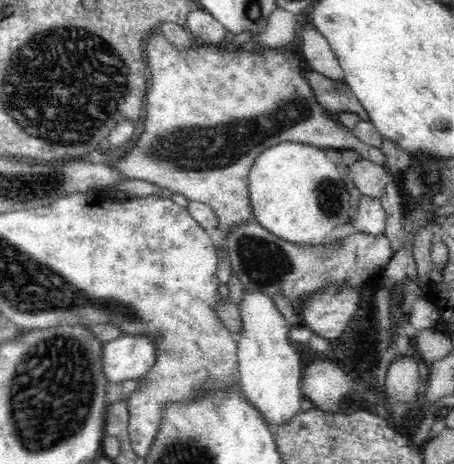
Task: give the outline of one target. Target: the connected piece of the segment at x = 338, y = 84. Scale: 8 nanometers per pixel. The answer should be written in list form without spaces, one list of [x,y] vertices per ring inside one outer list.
[[[310,69],[308,72],[308,82],[310,88],[313,88],[314,95],[320,101],[321,106],[328,113],[336,116],[341,112],[352,112],[358,115],[360,119],[369,120],[368,114],[359,105],[354,92],[350,91],[350,87],[346,85],[344,80],[330,79],[328,76]]]

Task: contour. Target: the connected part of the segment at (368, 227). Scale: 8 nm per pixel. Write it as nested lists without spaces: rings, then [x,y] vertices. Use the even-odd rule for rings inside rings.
[[[364,194],[360,204],[358,204],[358,216],[351,218],[352,226],[358,232],[366,232],[366,234],[380,235],[384,233],[386,226],[386,213],[383,209],[381,199],[373,198]]]

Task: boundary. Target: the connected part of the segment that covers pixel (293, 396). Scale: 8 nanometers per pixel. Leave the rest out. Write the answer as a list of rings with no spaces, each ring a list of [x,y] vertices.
[[[265,290],[252,294],[244,292],[244,300],[240,304],[240,332],[234,334],[234,340],[240,389],[244,389],[246,397],[264,413],[267,422],[279,428],[301,409],[303,369],[300,354],[288,342],[288,324],[270,298],[272,296],[268,296]]]

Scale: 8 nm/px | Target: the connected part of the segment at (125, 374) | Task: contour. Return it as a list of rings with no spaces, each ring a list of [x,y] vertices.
[[[122,335],[106,344],[105,371],[108,384],[142,378],[156,364],[155,338]]]

